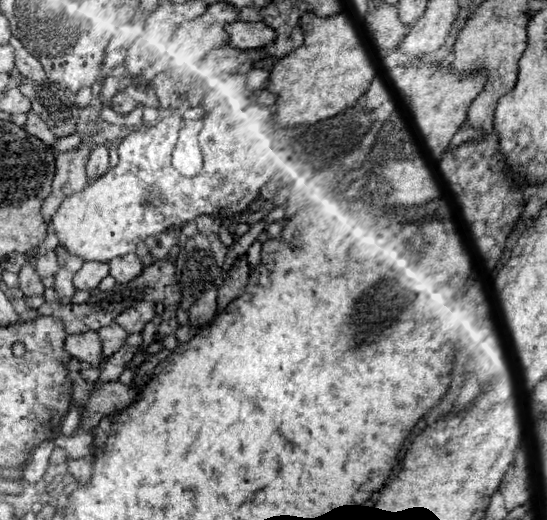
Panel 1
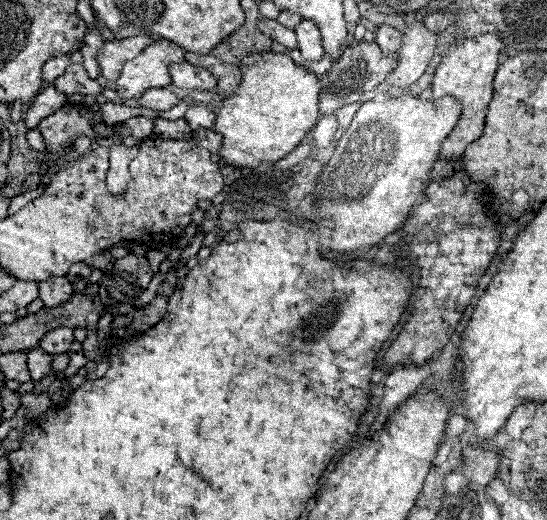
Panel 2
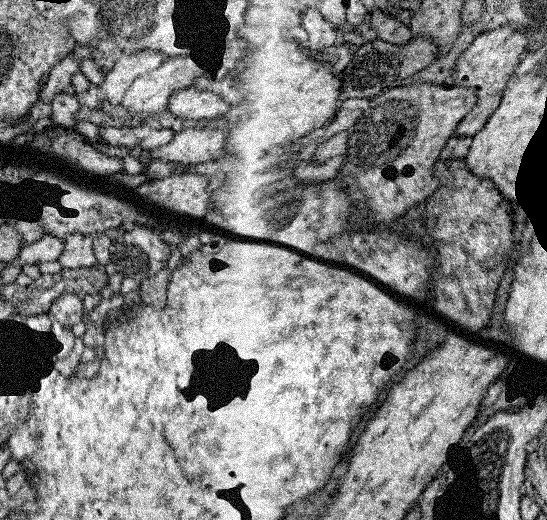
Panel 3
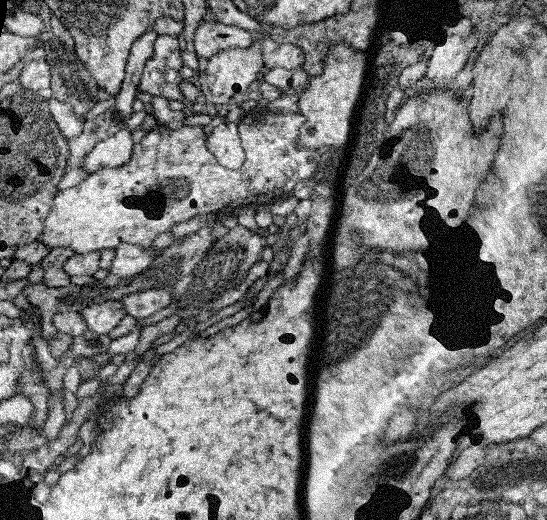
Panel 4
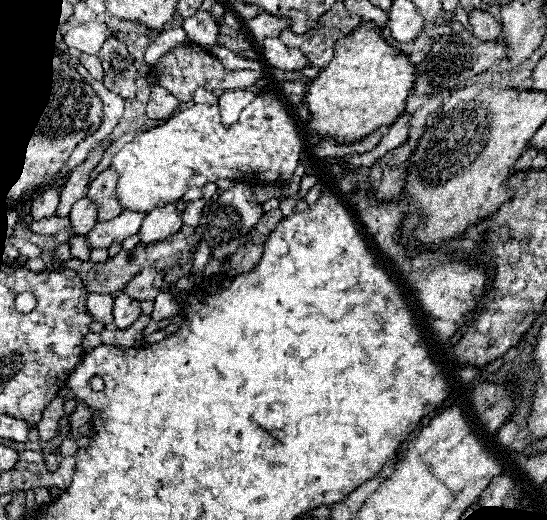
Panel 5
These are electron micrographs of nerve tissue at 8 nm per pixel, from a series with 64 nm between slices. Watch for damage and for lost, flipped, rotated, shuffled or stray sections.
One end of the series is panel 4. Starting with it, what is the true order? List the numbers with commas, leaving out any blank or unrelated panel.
4, 1, 2, 5, 3

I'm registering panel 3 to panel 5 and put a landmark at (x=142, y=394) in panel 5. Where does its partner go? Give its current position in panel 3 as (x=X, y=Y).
(x=77, y=440)

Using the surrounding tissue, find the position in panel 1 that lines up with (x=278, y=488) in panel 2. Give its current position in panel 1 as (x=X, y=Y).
(x=365, y=452)

